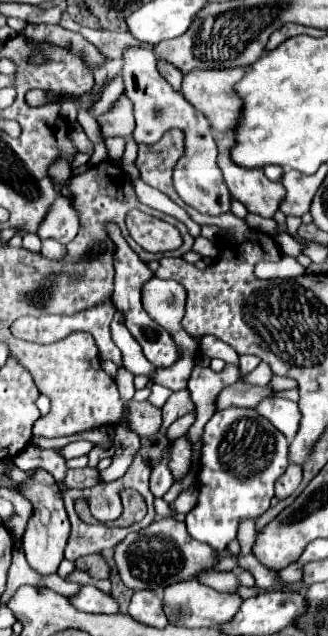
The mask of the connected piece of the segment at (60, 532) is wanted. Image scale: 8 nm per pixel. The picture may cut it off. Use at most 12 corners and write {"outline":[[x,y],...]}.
{"outline":[[36,469],[16,485],[32,505],[26,561],[56,573],[70,521],[54,477]]}

